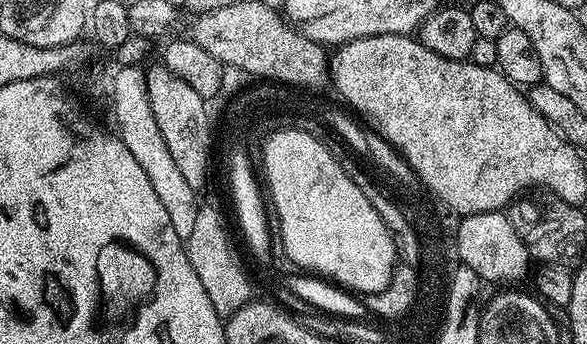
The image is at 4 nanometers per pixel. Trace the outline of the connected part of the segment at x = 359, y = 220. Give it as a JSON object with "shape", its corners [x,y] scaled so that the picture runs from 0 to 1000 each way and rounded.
{"shape":[[[487,375],[465,381],[446,407],[450,439],[450,503],[455,509],[451,535],[453,552],[463,573],[465,596],[470,599],[470,613],[465,622],[467,634],[475,637],[475,660],[472,677],[484,703],[486,735],[504,762],[509,782],[523,794],[535,794],[554,814],[562,814],[578,834],[589,840],[598,852],[610,852],[613,860],[641,858],[654,846],[663,828],[663,817],[673,791],[673,767],[676,762],[676,698],[666,683],[664,666],[656,654],[656,642],[649,642],[649,631],[642,619],[642,608],[635,608],[635,596],[629,596],[629,573],[622,573],[622,561],[615,561],[615,549],[608,544],[589,483],[583,471],[576,474],[571,465],[571,451],[562,424],[549,401],[542,404],[537,392],[528,392],[514,375]]]}

